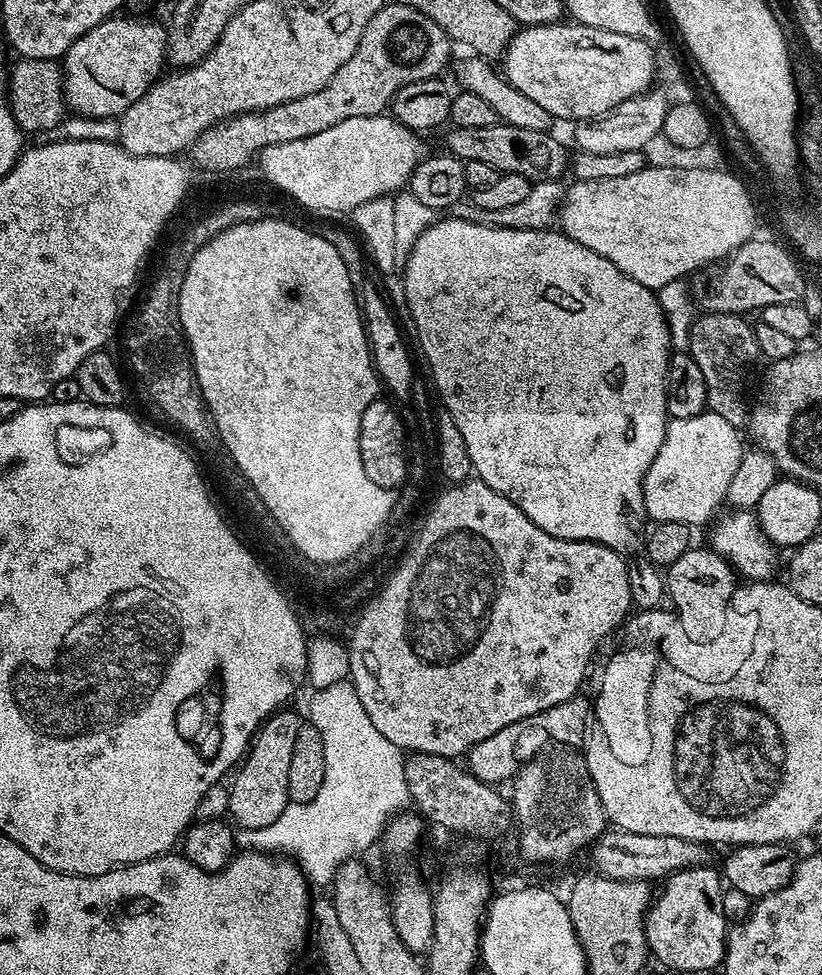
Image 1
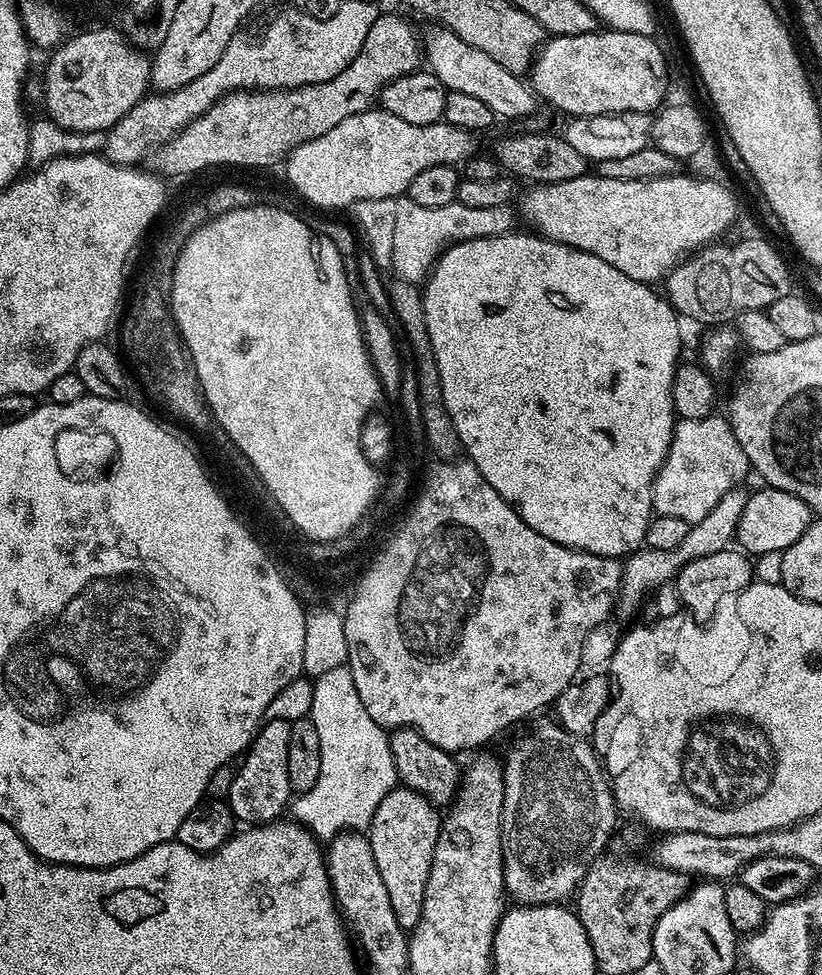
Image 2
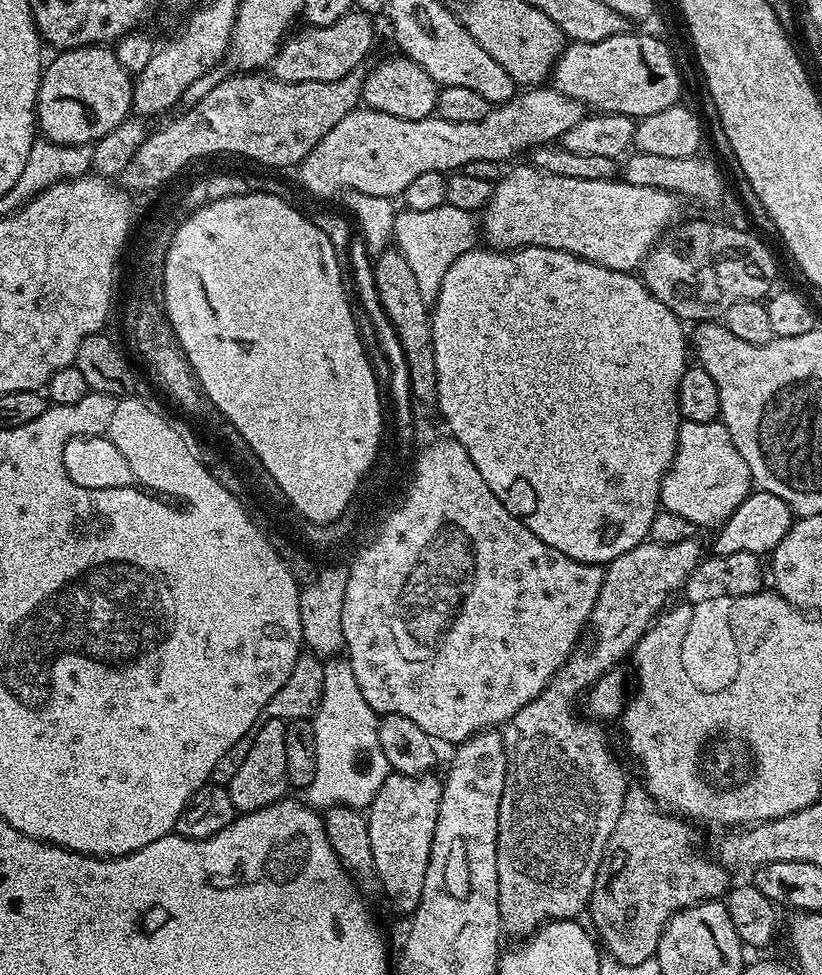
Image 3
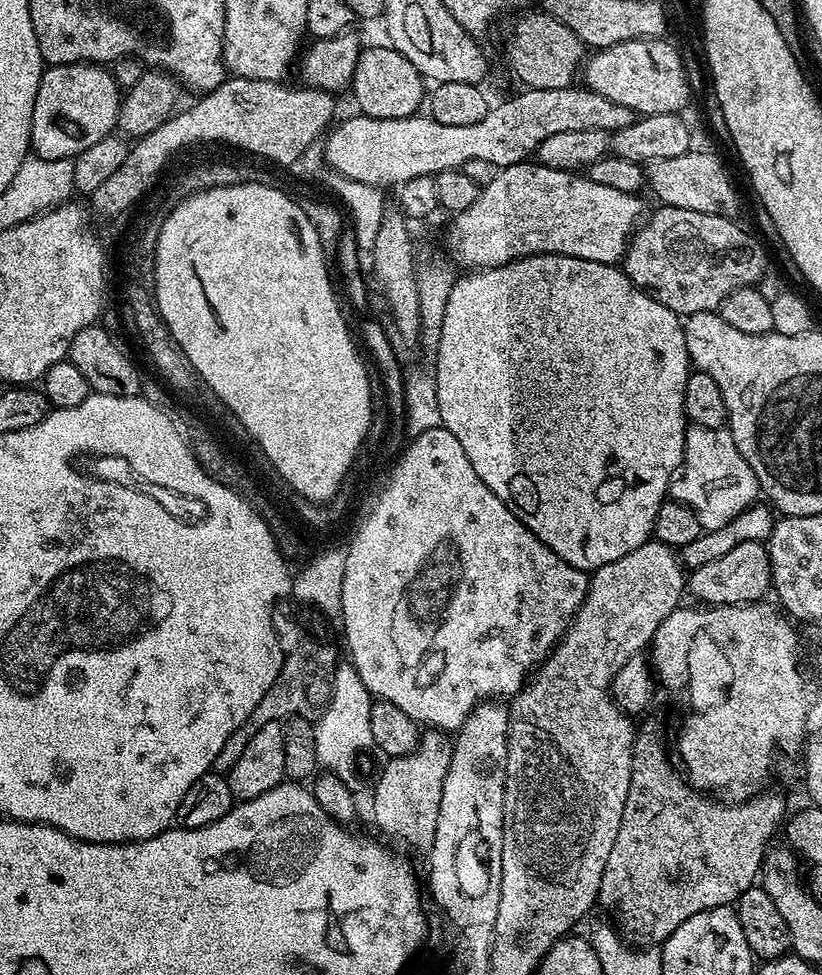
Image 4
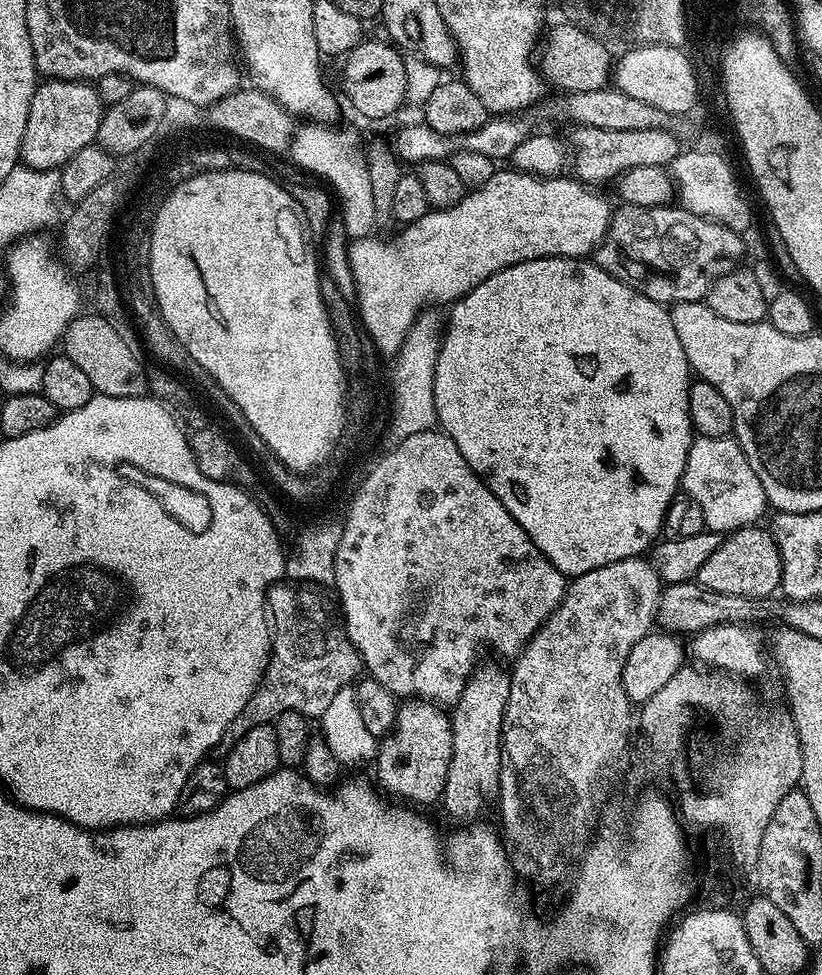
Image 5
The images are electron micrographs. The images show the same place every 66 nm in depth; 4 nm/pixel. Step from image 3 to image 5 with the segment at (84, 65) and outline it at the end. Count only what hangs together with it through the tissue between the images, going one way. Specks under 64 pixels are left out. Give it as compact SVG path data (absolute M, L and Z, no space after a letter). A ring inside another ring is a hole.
M49 79L37 83L34 98L30 98L30 114L26 118L26 134L22 134L20 159L23 167L34 170L63 168L67 160L74 158L74 154L78 154L78 150L93 147L97 143L96 135L105 111L106 106L100 101L100 95L96 93L96 89L91 83L83 80Z

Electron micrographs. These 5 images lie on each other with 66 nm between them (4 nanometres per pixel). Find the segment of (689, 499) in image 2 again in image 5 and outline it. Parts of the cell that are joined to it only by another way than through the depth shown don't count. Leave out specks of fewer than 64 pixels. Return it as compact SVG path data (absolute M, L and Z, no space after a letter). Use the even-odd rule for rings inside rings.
M696 436L690 446L690 454L686 458L683 495L694 498L698 506L702 506L702 514L706 518L706 529L710 532L727 534L737 532L757 523L764 508L769 507L766 490L762 482L758 482L758 474L754 474L754 466L746 458L735 439L706 438Z

